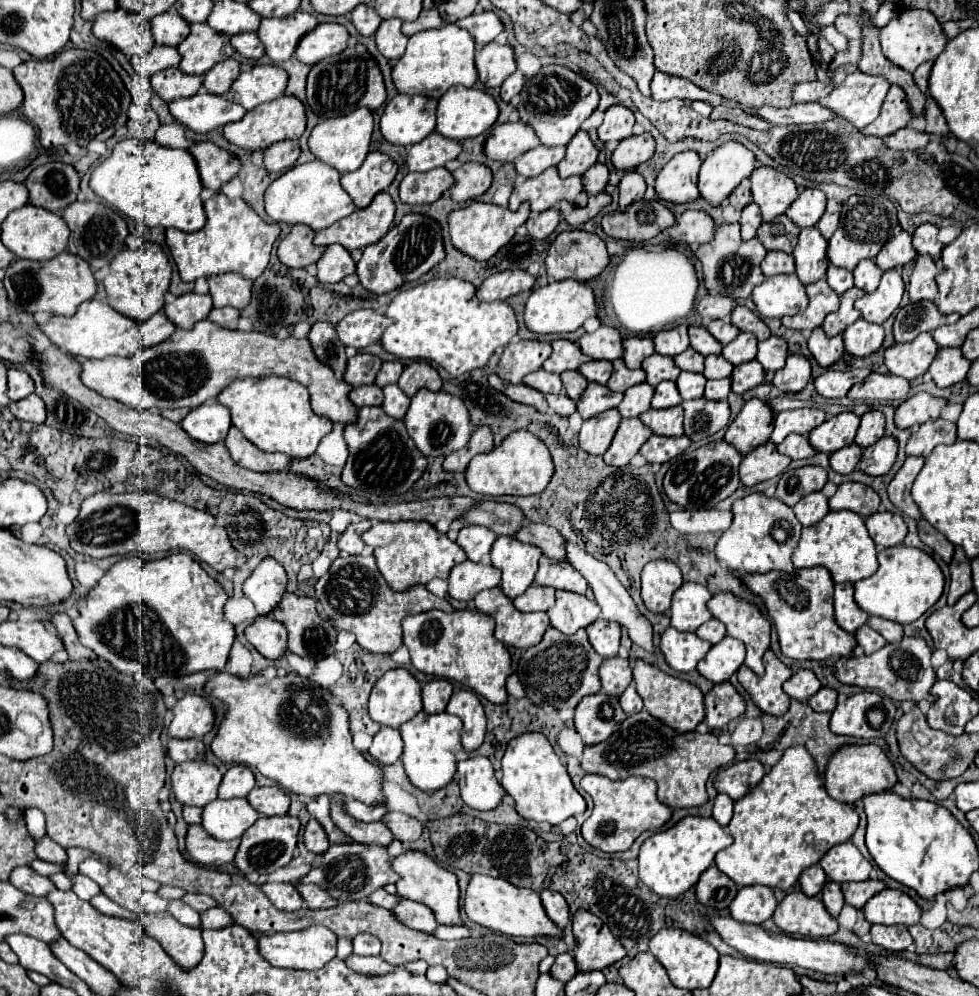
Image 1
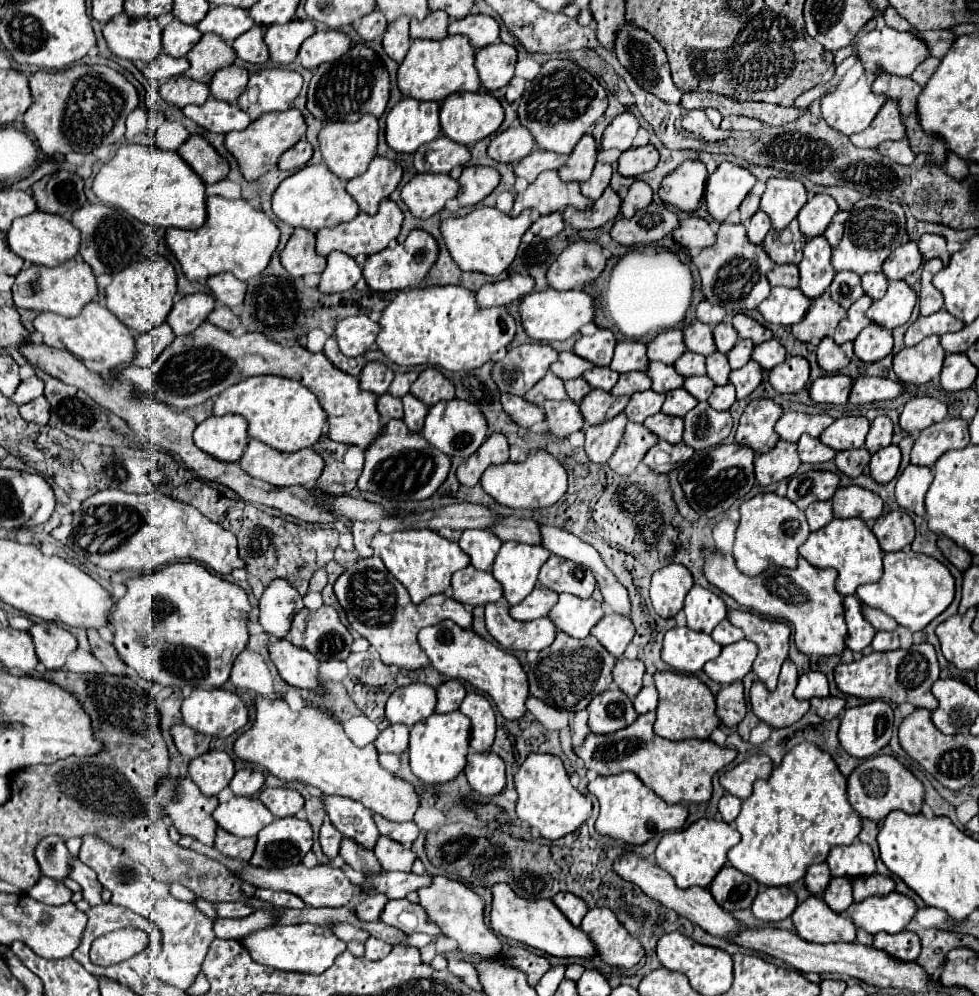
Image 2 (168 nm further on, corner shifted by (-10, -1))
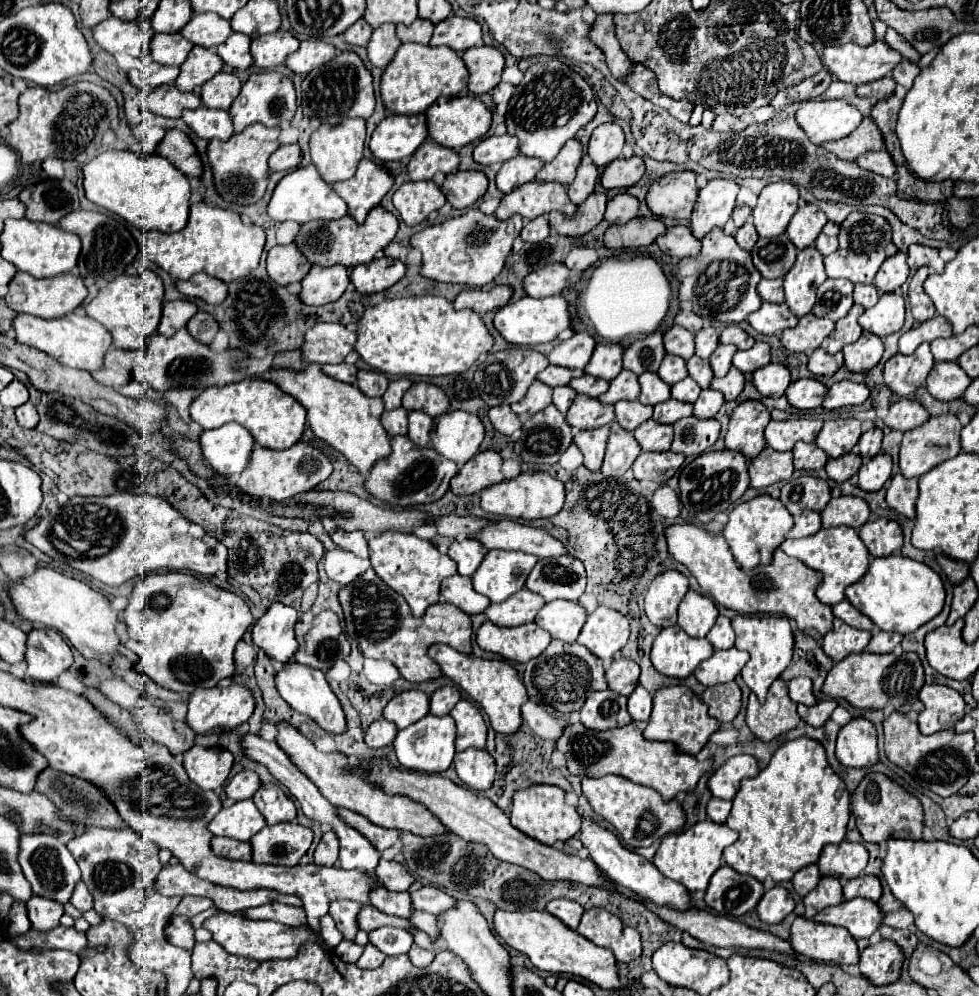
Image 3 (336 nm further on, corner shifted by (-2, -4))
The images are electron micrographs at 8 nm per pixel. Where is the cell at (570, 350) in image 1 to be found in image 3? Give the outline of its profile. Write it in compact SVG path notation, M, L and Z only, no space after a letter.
M547 366L543 372L537 374L537 380L545 382L547 386L555 388L555 386L565 386L571 378L575 376L581 376L583 372L581 370L571 370L571 368L561 368L561 366Z

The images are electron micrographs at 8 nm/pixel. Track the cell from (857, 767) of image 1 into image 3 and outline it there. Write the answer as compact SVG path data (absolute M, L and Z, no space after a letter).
M869 772L863 776L851 794L851 812L855 816L857 830L867 842L885 842L889 834L897 838L921 838L923 808L919 798L881 772Z

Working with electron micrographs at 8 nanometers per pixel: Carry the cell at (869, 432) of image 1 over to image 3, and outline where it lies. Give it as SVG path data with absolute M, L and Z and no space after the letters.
M871 428L861 434L859 438L859 454L863 462L871 460L875 454L881 452L881 442L883 442L883 430L881 428Z

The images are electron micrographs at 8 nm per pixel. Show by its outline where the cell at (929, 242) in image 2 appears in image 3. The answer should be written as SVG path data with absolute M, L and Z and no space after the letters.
M911 244L909 246L909 258L907 264L911 270L917 270L921 266L929 266L935 272L941 272L945 262L939 258L939 250L931 246L921 246L921 244Z

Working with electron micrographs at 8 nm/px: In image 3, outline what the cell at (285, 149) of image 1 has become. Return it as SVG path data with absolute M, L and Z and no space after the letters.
M299 144L291 146L281 146L275 150L269 158L269 170L271 172L281 172L281 170L295 170L301 164L301 148Z

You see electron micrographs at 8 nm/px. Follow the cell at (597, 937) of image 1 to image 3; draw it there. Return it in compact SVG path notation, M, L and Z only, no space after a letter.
M603 908L585 910L577 932L597 946L613 950L617 962L631 962L641 956L641 938L637 930L623 926L615 914Z

